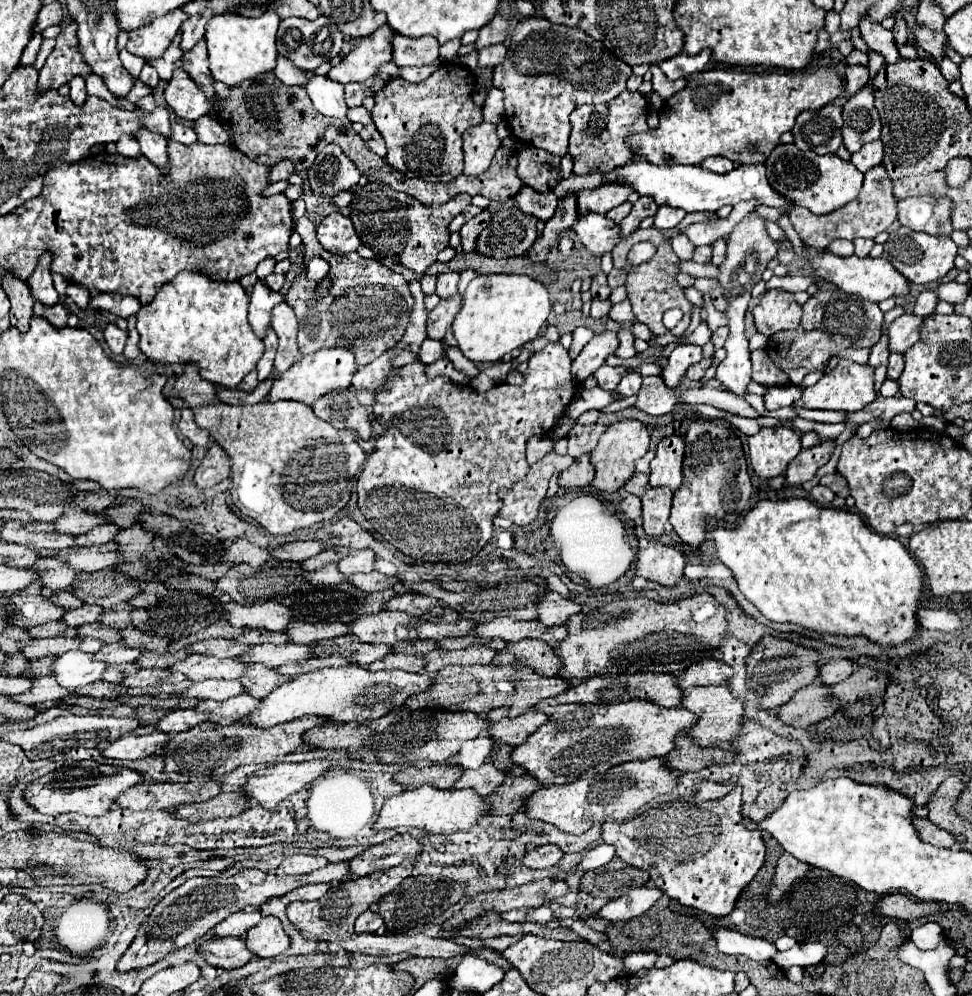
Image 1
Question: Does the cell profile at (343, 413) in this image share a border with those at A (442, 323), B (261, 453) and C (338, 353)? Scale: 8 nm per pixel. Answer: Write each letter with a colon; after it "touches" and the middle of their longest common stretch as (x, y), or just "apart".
A: apart
B: touches (331, 423)
C: touches (329, 391)

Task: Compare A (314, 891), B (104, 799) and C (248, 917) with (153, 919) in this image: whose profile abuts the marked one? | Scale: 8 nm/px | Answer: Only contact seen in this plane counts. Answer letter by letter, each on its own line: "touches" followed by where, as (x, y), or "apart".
A: touches (307, 883)
B: apart
C: touches (233, 913)

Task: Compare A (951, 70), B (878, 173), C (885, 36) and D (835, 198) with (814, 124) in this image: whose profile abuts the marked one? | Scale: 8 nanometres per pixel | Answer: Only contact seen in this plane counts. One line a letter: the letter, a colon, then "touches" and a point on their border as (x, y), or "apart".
A: apart
B: apart
C: apart
D: touches (812, 150)

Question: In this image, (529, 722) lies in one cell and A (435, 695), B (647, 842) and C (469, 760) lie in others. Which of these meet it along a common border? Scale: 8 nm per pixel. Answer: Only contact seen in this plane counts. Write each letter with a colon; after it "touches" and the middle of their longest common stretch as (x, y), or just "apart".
A: touches (509, 711)
B: apart
C: touches (492, 736)

